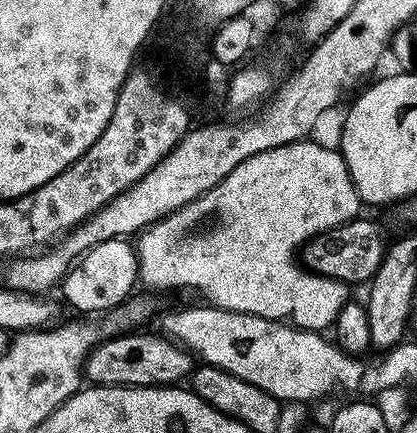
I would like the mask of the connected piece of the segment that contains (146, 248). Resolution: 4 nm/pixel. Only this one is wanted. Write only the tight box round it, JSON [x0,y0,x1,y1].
[138,142,361,331]

